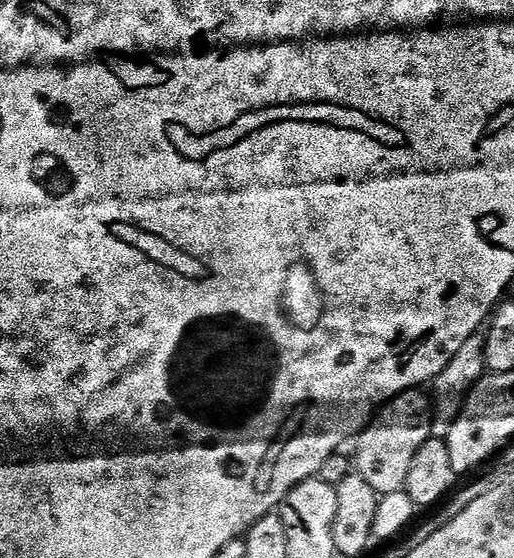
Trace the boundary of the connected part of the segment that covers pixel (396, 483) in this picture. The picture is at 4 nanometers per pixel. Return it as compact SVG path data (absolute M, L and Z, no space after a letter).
M411 391L393 397L381 406L377 416L357 434L358 450L352 453L356 472L368 479L369 485L380 495L405 490L412 459L416 459L416 451L420 451L420 447L424 447L426 440L432 436L435 418L432 401L422 393L425 392Z

